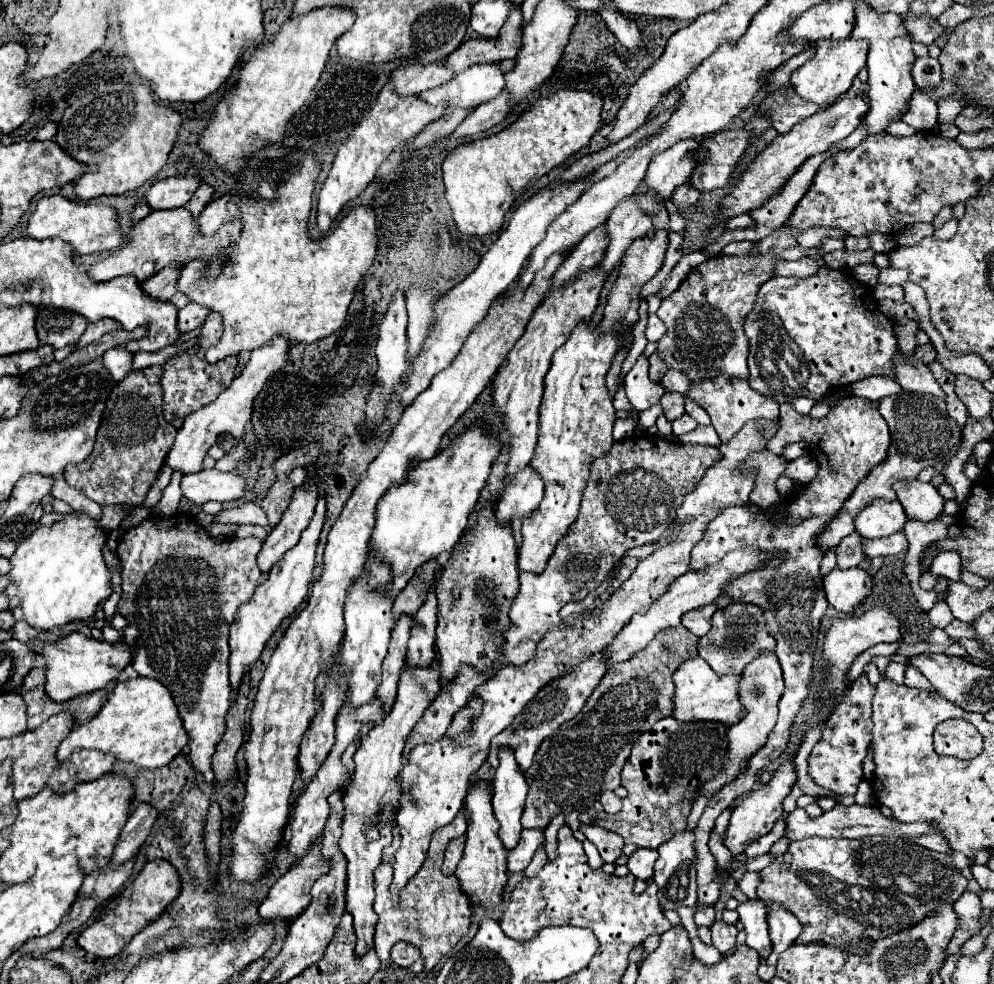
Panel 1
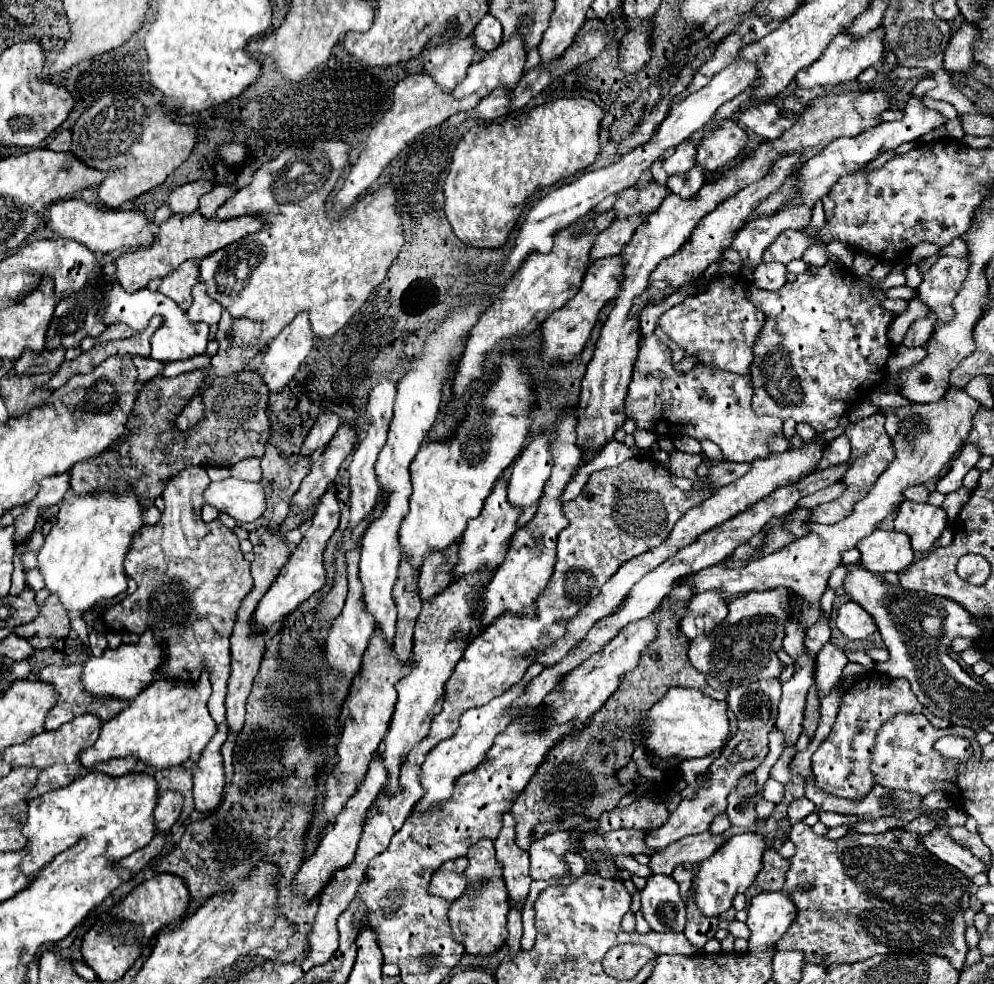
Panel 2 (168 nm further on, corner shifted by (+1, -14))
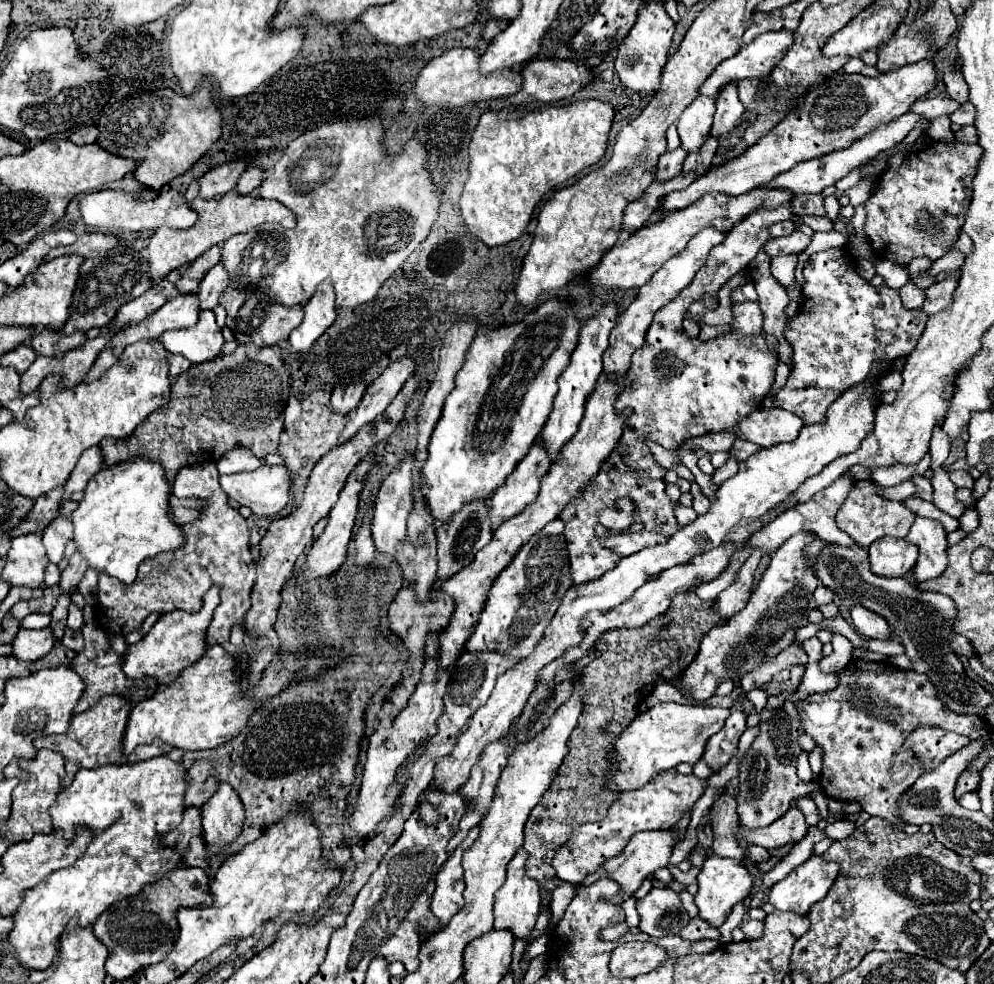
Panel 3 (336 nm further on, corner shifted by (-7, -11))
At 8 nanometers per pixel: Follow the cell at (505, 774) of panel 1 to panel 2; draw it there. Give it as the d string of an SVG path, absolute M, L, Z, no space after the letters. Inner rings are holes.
M511 812L503 814L503 828L495 840L497 862L503 868L503 882L507 886L511 906L523 904L529 894L529 854L515 844L515 822Z

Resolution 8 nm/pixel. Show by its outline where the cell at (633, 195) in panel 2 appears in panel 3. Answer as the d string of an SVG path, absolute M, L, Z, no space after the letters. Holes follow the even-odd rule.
M677 147L675 151L667 151L659 157L659 163L653 171L655 175L655 181L669 181L673 177L677 177L681 173L681 167L683 167L683 161L687 157L687 151L683 151L681 147Z

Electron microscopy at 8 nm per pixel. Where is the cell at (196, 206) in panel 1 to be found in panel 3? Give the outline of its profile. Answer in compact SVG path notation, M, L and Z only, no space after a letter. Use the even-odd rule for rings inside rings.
M247 167L241 175L241 179L237 181L237 187L235 187L235 193L239 195L249 195L251 191L255 191L263 181L263 169L259 167Z

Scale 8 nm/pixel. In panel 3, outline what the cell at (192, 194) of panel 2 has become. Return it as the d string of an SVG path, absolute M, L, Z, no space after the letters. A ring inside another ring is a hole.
M241 159L211 169L199 179L199 197L215 199L225 195L237 185L237 179L243 171L245 171L245 163Z

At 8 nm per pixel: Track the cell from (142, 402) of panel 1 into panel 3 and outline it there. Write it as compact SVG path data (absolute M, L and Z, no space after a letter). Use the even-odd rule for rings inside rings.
M237 347L229 355L219 355L201 365L191 365L189 371L181 373L171 387L171 399L165 407L153 411L129 439L123 441L101 441L103 467L123 463L131 457L147 457L165 469L169 487L175 483L175 475L189 465L199 461L219 461L227 451L235 447L247 447L257 459L265 459L269 453L277 453L279 435L283 431L283 411L289 395L289 369L283 365L279 347Z

